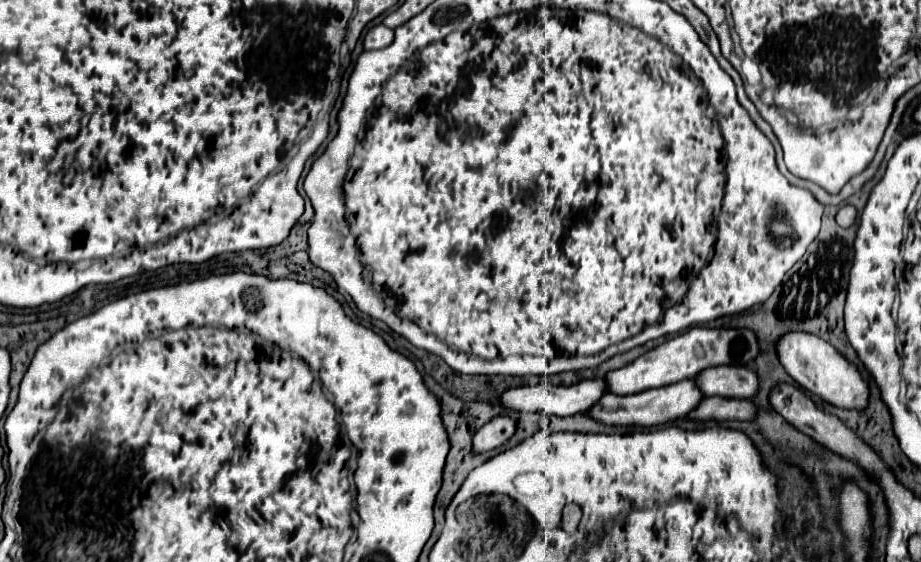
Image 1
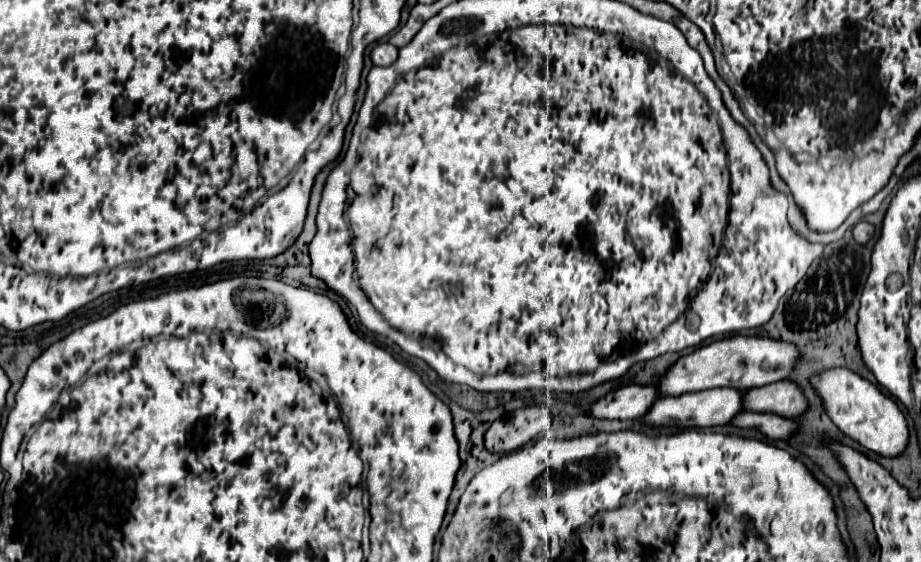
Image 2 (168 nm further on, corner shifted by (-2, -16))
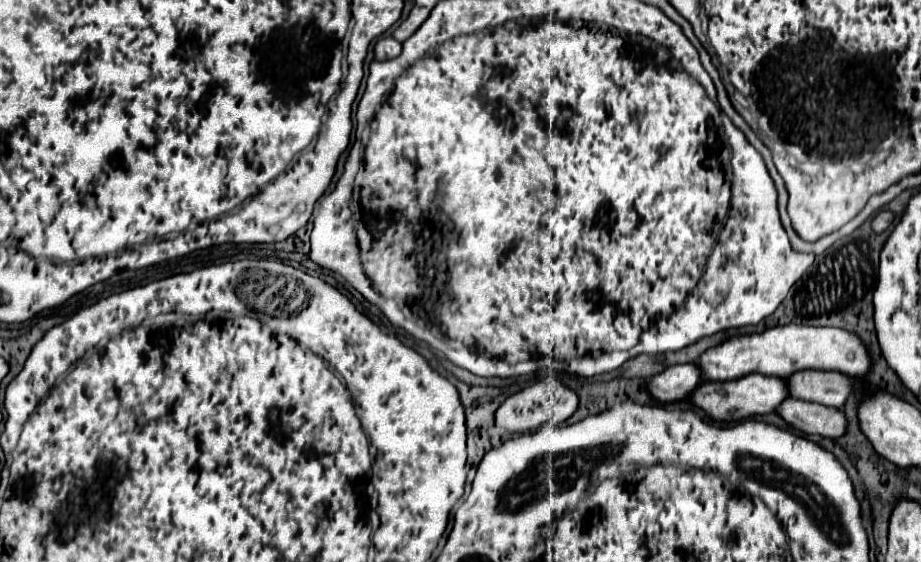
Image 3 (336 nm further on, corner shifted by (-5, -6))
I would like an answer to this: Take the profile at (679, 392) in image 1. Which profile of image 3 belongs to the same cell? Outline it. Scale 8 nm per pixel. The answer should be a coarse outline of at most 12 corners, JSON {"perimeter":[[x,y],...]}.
{"perimeter":[[748,374],[704,382],[688,400],[712,420],[770,414],[786,380]]}

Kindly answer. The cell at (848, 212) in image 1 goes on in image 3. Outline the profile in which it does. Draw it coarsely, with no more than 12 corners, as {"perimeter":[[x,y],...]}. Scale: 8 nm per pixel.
{"perimeter":[[882,210],[872,218],[872,230],[880,234],[890,226],[894,214]]}

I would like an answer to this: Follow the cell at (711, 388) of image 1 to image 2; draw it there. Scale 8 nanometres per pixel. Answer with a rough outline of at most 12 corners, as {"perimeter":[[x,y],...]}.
{"perimeter":[[781,380],[745,392],[751,412],[785,418],[809,408],[803,390]]}

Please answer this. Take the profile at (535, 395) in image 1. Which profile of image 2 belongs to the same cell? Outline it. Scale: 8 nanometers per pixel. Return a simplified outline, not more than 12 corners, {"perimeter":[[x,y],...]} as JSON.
{"perimeter":[[655,384],[621,386],[589,410],[609,420],[643,418],[659,398]]}

